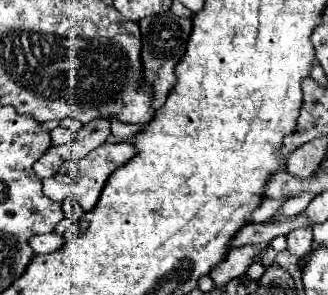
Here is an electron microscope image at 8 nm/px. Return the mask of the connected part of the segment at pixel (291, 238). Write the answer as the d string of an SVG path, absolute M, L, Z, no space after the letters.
M312 227L308 229L296 229L288 233L288 251L296 257L308 255L312 249Z

